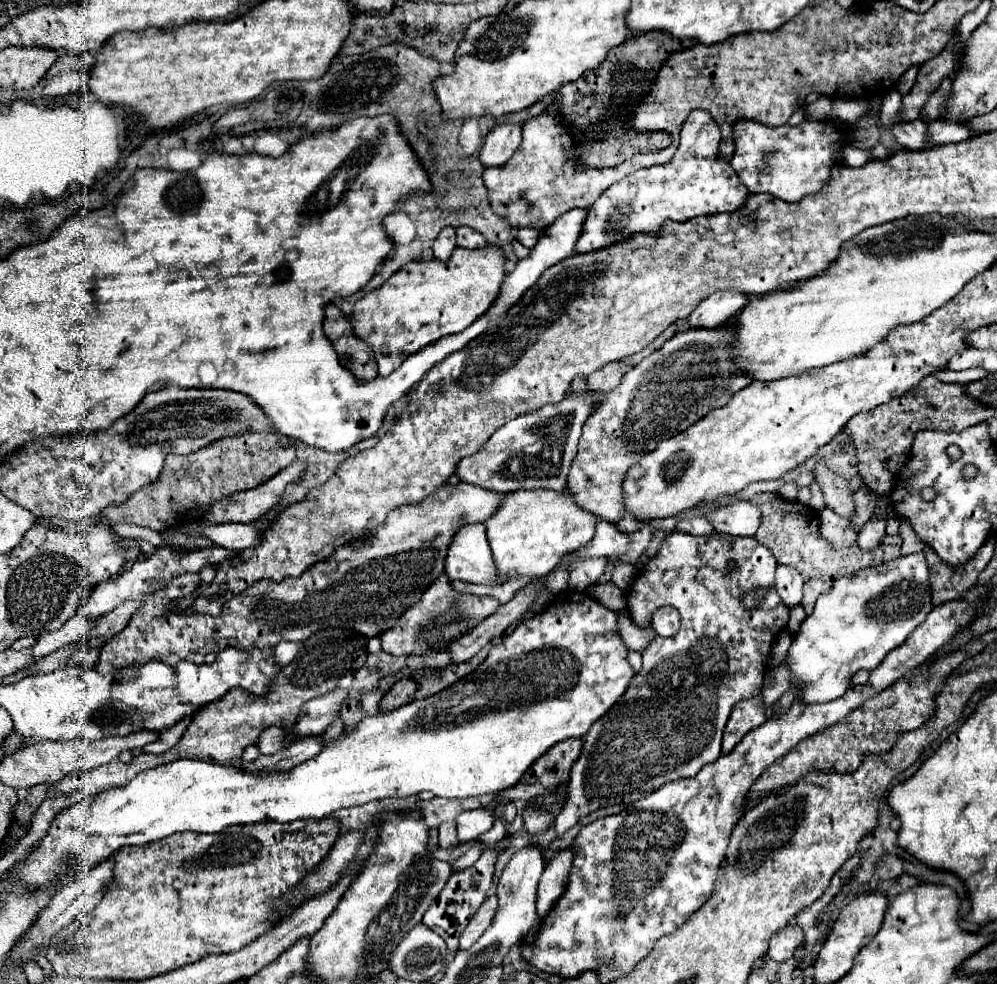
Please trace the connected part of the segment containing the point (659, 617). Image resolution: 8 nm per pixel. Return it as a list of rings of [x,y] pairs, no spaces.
[[[660,607],[652,613],[652,629],[662,637],[672,637],[680,629],[680,615],[672,607]]]

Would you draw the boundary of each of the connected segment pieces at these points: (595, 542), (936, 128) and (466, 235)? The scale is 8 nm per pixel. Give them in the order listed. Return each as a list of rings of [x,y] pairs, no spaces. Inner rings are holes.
[[[598,521],[596,537],[576,551],[576,557],[608,557],[608,555],[620,555],[630,547],[630,539],[626,533],[620,533],[612,523]]]
[[[932,121],[930,123],[930,137],[934,143],[928,147],[934,147],[936,143],[954,143],[954,141],[966,141],[970,137],[976,137],[978,133],[974,129],[968,129],[960,123],[946,123],[946,121]]]
[[[458,227],[456,229],[456,245],[466,247],[466,249],[478,249],[478,247],[486,245],[486,239],[482,237],[482,233],[478,233],[470,227]]]

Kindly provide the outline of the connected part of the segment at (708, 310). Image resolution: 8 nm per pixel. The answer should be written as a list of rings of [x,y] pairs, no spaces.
[[[732,289],[720,291],[704,299],[688,317],[688,323],[692,327],[720,327],[728,319],[732,319],[746,303],[750,297],[746,293],[736,293]]]

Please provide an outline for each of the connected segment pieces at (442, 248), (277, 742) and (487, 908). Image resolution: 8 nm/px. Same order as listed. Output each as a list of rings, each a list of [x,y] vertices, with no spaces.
[[[446,227],[440,231],[440,235],[436,237],[434,245],[434,257],[440,259],[440,261],[448,261],[452,251],[454,251],[454,229],[452,227]]]
[[[266,729],[262,735],[260,735],[260,741],[258,741],[258,749],[260,753],[280,753],[282,749],[286,749],[284,745],[284,733],[282,729]]]
[[[488,897],[482,903],[482,907],[478,909],[478,913],[470,919],[468,927],[460,935],[459,947],[461,949],[468,949],[486,931],[486,927],[490,925],[490,921],[492,921],[492,917],[496,913],[496,905],[498,905],[496,897]]]

